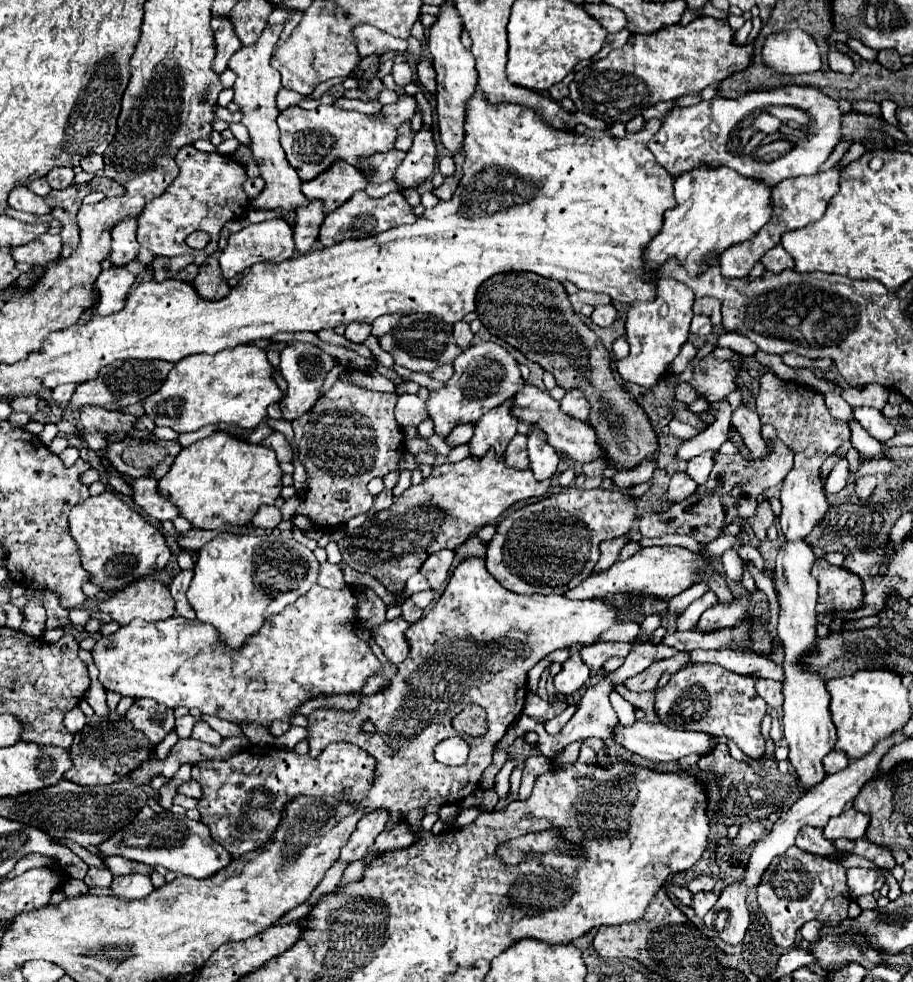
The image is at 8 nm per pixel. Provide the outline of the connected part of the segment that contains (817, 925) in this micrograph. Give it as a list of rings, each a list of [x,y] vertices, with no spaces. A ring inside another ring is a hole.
[[[817,920],[807,922],[807,924],[801,928],[801,936],[803,936],[805,940],[819,940],[819,936],[821,936],[821,928],[825,928],[823,922],[817,922]]]

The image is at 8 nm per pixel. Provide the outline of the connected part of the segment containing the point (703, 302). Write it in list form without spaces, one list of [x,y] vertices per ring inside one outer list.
[[[701,298],[693,304],[693,314],[709,316],[711,322],[717,326],[721,324],[721,302],[715,298]]]

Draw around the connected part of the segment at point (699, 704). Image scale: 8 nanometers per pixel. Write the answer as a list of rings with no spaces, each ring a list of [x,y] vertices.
[[[691,664],[681,668],[671,680],[655,690],[655,714],[659,724],[673,726],[673,730],[697,730],[733,740],[749,758],[761,758],[765,740],[759,734],[761,720],[767,716],[767,704],[755,692],[755,680],[729,672],[717,664]]]

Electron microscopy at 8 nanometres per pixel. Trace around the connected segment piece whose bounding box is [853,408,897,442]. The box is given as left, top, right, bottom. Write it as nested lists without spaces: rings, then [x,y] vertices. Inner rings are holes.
[[[855,408],[853,414],[857,422],[879,442],[887,442],[897,434],[893,424],[875,408]]]

